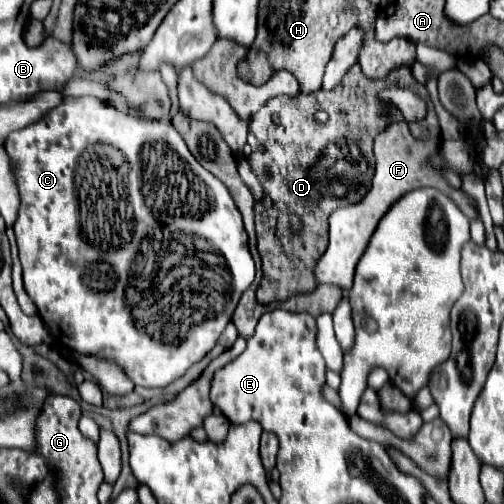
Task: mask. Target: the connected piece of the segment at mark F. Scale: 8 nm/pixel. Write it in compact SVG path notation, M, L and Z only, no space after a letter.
M391 122L375 138L377 164L375 164L375 176L373 176L371 190L367 192L367 196L361 202L345 206L345 208L337 208L331 214L331 218L329 218L329 228L331 228L329 230L329 248L315 268L315 278L319 280L319 284L335 284L339 288L351 288L355 266L357 266L359 258L363 256L363 252L369 244L369 238L375 232L379 220L385 216L385 212L391 208L391 204L395 200L399 200L403 194L411 192L413 188L433 186L433 188L441 190L445 196L449 196L469 220L479 218L477 202L467 192L451 188L445 182L445 178L441 180L441 174L431 166L431 158L435 156L439 142L441 142L441 136L429 138L429 140L413 138L405 122Z

